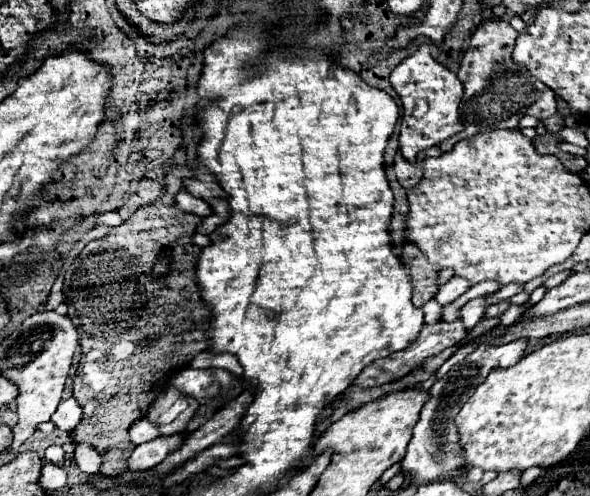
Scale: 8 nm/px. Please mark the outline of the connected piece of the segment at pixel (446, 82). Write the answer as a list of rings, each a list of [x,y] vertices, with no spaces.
[[[419,48],[415,54],[407,56],[401,64],[397,64],[389,80],[403,104],[401,132],[399,132],[399,152],[403,154],[403,158],[413,162],[421,150],[437,146],[445,138],[463,130],[457,112],[463,94],[461,80],[457,78],[457,74],[453,74],[441,62],[437,62],[431,56],[429,48]]]

